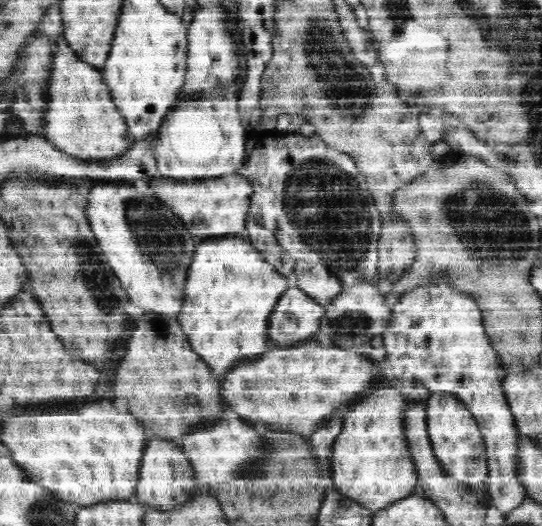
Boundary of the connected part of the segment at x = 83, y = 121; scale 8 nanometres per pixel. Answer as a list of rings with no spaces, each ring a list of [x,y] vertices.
[[[59,40],[55,50],[55,72],[50,82],[52,101],[46,114],[46,138],[65,154],[86,164],[115,162],[135,144],[125,118],[116,107],[102,74],[96,67],[78,59],[76,53]]]

